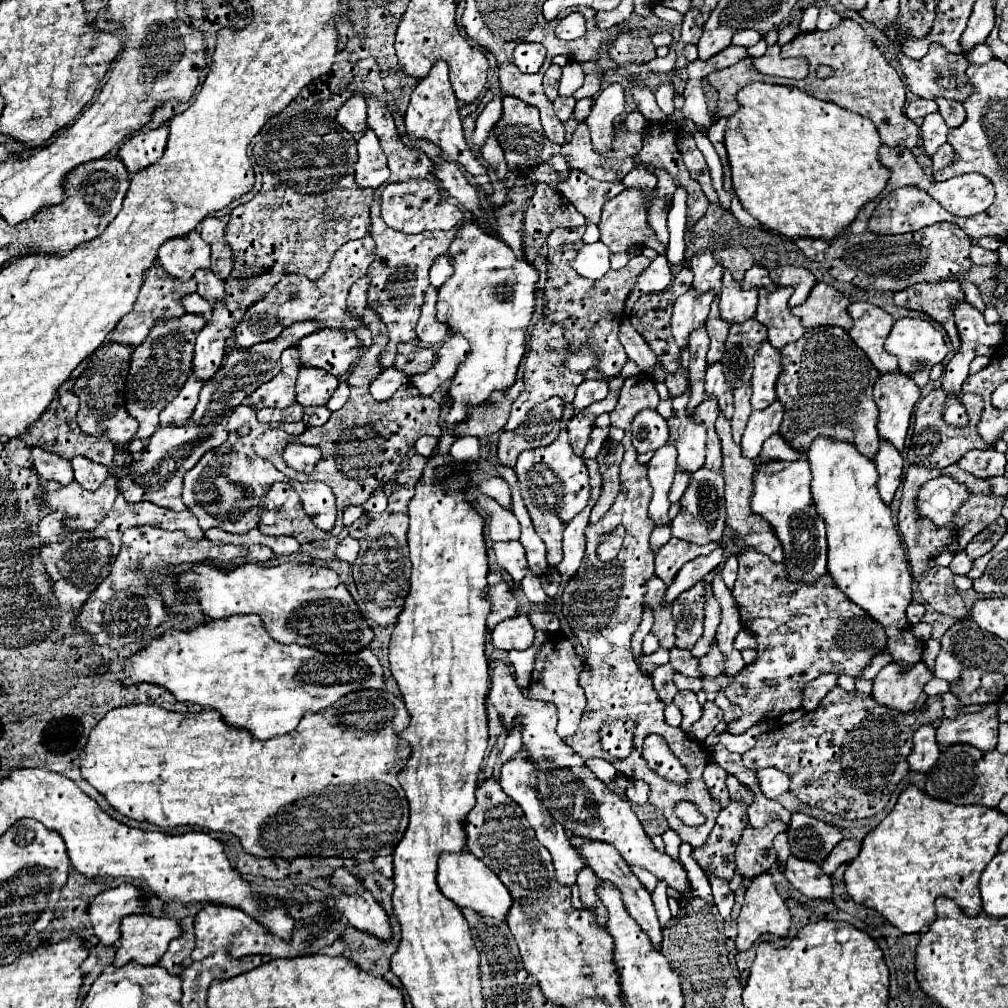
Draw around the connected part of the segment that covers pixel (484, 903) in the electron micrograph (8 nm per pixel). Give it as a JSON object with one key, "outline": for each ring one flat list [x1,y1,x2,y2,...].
{"outline":[[442,853,438,859,438,887,444,897,454,901,460,909,474,909,480,915,494,917,494,919,506,919,506,911,512,907,512,897,508,889,502,885,502,881,472,853]]}

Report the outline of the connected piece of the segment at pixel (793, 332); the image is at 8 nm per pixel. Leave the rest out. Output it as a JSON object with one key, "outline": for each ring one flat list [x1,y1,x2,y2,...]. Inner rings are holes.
{"outline":[[776,287,774,291,762,289,758,295,756,319,768,329,768,341,774,349,782,349,788,343,798,341,804,333,802,323,790,313,788,307,792,291,792,287]]}

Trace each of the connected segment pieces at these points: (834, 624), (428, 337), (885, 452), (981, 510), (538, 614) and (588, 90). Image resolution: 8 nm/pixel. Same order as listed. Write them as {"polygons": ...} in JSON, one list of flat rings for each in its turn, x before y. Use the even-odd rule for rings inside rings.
{"polygons":[[[752,549,742,551,738,555,738,563,740,563,740,569,738,569,738,579,732,595,738,603,742,625,756,637,758,657,754,663,746,665,742,673,738,673,732,679,732,683,724,689,724,695,742,709,742,717,728,725,728,733,734,733,734,735,744,733,754,723,774,721,786,711,802,707,802,699,800,699,802,687,822,673,856,677,870,665,872,657,886,643,882,627,874,619,870,619,858,605,846,599,846,595,836,587,830,575,824,575,816,585,792,583,788,581,782,563,774,563,770,557]],[[428,287,426,291,422,315,416,325,416,333,422,343,438,343,450,337,450,331,446,329,446,325,436,321,436,289,434,287]],[[880,441,880,451,874,457,874,463,878,467,878,491,886,505,892,503,892,497,902,481,904,471,904,459,902,455,886,441]],[[910,465,906,471,904,489,902,489,902,503,900,503,900,513,898,513,900,525,898,527,900,527,902,539,908,547,912,577,914,579,922,577,922,573,926,573,926,569,930,567,930,561,936,555,940,555,944,551,962,551,976,533,980,533,984,527,988,527,992,521,996,521,1000,517,1004,501,1006,501,1006,497,998,499,996,495,990,495,990,491,986,491,986,479,978,479,978,477,962,471,958,465,950,465,946,469,928,469,928,467,920,467,920,465],[942,475,950,475,954,481,966,483,966,487,970,487,970,499,966,499,966,503,962,503,962,507,958,509,958,515,954,515,954,523,948,523,946,527,934,527,934,523,928,523,928,519,922,519,922,515,918,515,916,495,918,495,918,489,926,481,942,477]],[[530,611,528,613,530,623,538,629,538,631,548,631,548,633,556,633,560,629,558,617,550,611]],[[588,71,588,73,586,73,586,79,584,79,584,85,574,93,574,97,576,97,576,99,594,97,594,95,602,89,602,83,604,83,602,71]]]}

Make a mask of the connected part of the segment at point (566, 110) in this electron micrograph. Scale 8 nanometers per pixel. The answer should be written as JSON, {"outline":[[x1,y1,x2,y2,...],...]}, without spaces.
{"outline":[[558,97,558,99,554,101,556,117,558,117,562,123,566,123,566,121,572,117,572,113,574,113,574,105,576,105,576,99,574,99,574,97]]}

